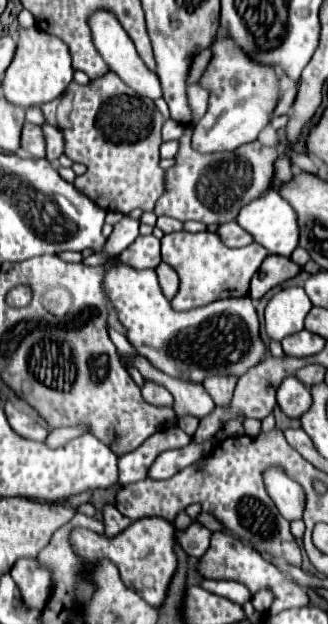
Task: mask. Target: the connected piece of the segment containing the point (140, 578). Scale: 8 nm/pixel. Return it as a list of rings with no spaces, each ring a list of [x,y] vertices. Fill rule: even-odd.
[[[155,516],[155,518],[141,518],[131,522],[131,526],[127,526],[127,530],[123,530],[115,538],[95,534],[93,530],[87,530],[87,528],[73,528],[69,538],[71,538],[71,546],[75,548],[83,564],[87,564],[87,568],[99,562],[101,558],[115,562],[125,586],[135,590],[139,596],[145,598],[145,602],[157,608],[161,600],[165,598],[167,586],[177,568],[177,558],[173,552],[175,548],[173,532],[175,532],[173,522]]]

